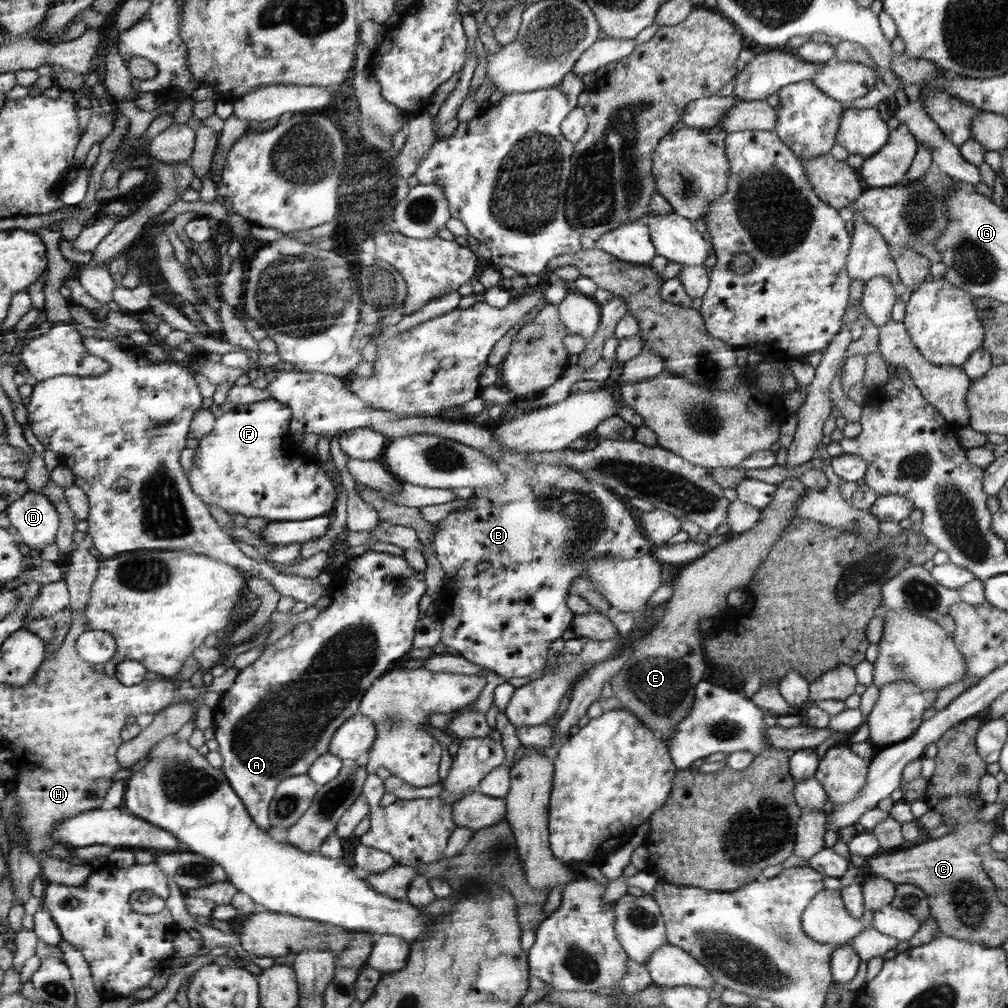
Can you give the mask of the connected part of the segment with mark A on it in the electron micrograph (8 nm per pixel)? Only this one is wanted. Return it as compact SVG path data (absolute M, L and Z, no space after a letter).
M384 549L380 551L367 550L364 554L353 557L350 561L346 561L343 566L340 566L328 581L332 603L324 610L319 610L318 616L312 622L299 624L292 629L289 635L268 645L254 664L239 670L233 686L227 692L221 694L222 702L214 708L213 727L216 742L219 744L218 752L223 758L222 770L224 775L230 782L232 789L243 800L255 823L265 831L272 826L270 804L271 800L275 798L275 792L278 790L279 784L283 783L284 779L292 776L307 775L311 764L329 750L331 740L340 726L359 713L359 706L368 688L371 688L372 684L380 679L380 676L386 675L388 671L392 670L394 664L406 658L406 656L408 657L408 651L412 649L412 641L414 641L416 623L419 621L418 616L420 616L418 602L424 594L427 594L426 577L421 572L415 571L403 556L387 553Z

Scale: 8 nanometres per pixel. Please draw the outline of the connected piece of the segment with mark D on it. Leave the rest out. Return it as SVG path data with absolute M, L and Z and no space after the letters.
M31 490L15 500L7 513L11 528L18 532L26 548L42 551L55 543L60 524L58 511L43 494Z

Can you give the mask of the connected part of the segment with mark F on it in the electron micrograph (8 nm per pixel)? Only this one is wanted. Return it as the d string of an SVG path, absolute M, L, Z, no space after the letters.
M272 398L260 402L239 404L230 411L223 413L222 416L216 419L213 431L199 440L200 445L194 451L191 467L187 470L187 476L189 477L191 487L207 504L219 506L222 510L225 510L231 515L242 514L246 518L260 516L260 518L266 518L269 522L274 522L308 520L324 516L324 512L330 514L330 506L334 508L334 504L337 504L334 484L332 484L332 480L324 474L324 470L320 470L320 466L318 466L317 462L314 462L314 457L312 457L312 455L297 449L297 444L292 440L292 434L289 430L290 424L292 424L292 410L285 404Z

